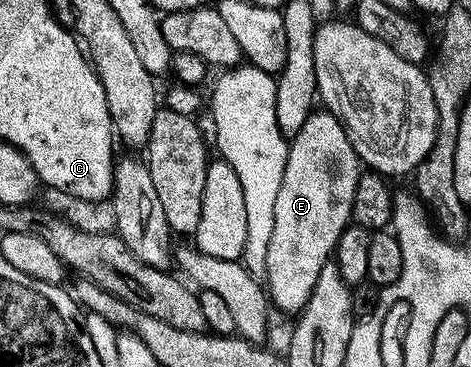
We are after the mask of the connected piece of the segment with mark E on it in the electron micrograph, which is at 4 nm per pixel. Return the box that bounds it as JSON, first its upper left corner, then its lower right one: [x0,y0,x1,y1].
[264,108,363,315]

